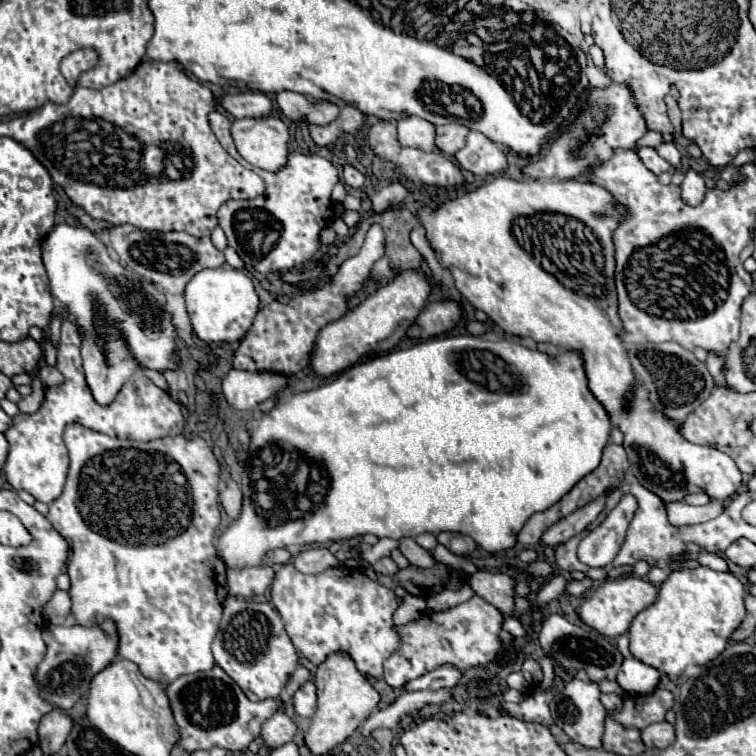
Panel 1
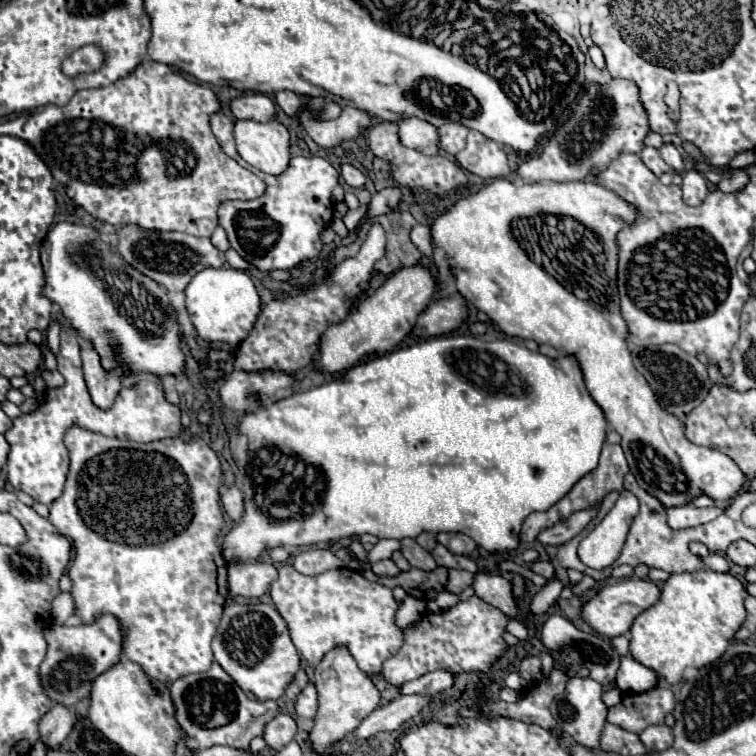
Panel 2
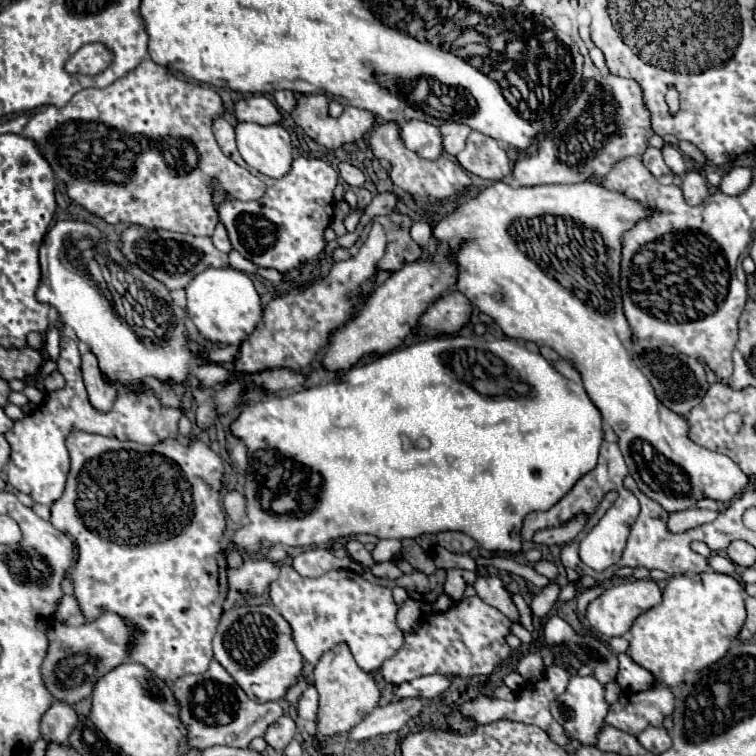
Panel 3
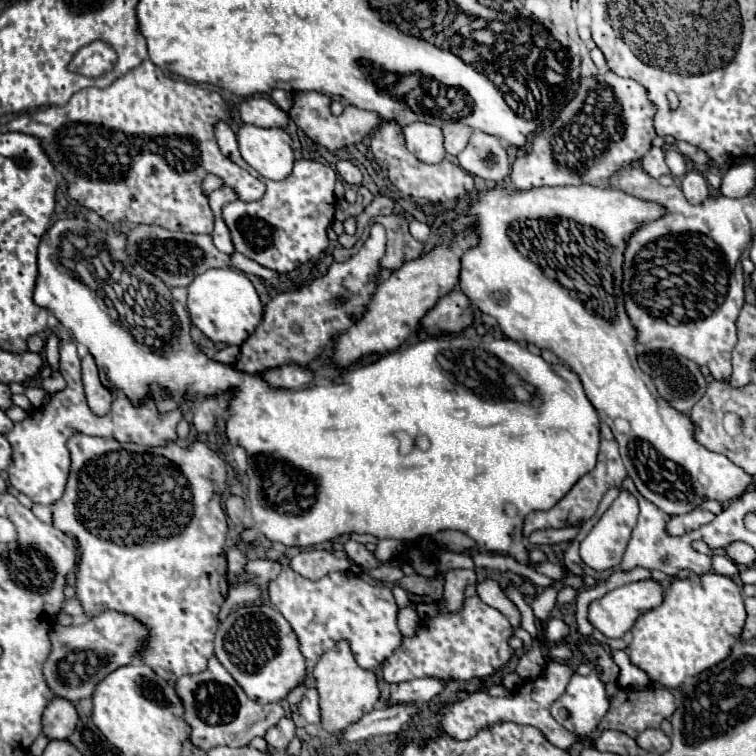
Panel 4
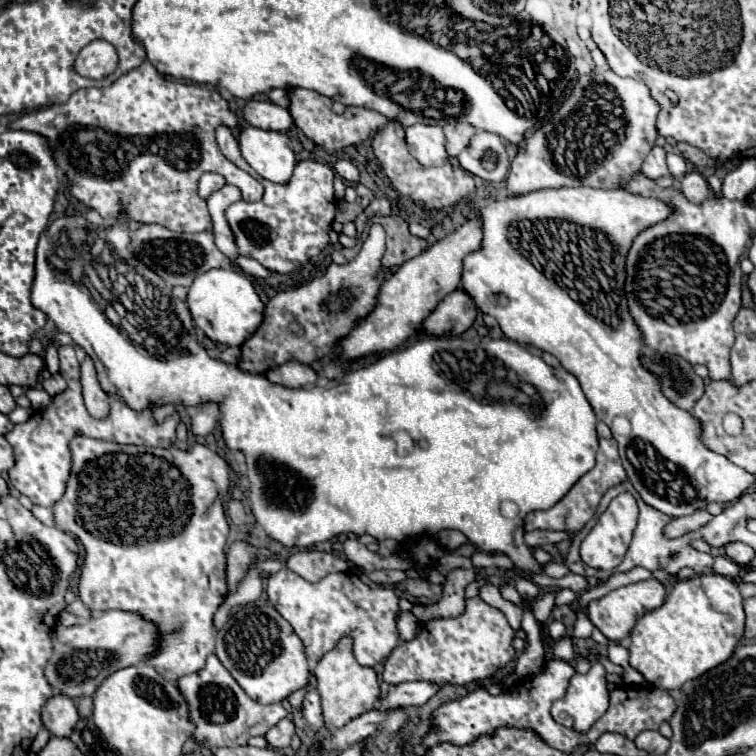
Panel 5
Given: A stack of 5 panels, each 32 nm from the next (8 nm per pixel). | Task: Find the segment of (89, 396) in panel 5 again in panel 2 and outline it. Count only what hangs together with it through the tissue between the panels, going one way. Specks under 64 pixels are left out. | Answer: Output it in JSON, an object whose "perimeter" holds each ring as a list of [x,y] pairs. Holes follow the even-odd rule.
{"perimeter":[[[86,344],[86,348],[82,350],[82,368],[84,368],[84,380],[92,402],[104,410],[112,408],[114,398],[118,396],[124,384],[126,368],[116,368],[114,372],[106,372],[100,366],[100,356],[94,352],[90,344]]]}

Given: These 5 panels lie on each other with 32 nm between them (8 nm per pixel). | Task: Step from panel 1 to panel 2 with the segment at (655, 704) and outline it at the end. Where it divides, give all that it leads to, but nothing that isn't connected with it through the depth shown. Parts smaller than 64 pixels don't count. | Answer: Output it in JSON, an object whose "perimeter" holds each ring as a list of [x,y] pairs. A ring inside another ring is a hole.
{"perimeter":[[[654,686],[642,694],[622,694],[622,702],[608,710],[608,722],[628,732],[640,734],[652,724],[662,724],[664,716],[674,710],[674,694],[670,688]]]}

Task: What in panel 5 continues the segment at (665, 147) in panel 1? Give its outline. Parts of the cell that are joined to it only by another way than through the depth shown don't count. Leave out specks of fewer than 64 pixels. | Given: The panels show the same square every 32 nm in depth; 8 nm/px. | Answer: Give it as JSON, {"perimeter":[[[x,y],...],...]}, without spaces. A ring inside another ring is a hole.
{"perimeter":[[[668,152],[668,170],[674,178],[682,178],[686,174],[686,160],[676,152]]]}

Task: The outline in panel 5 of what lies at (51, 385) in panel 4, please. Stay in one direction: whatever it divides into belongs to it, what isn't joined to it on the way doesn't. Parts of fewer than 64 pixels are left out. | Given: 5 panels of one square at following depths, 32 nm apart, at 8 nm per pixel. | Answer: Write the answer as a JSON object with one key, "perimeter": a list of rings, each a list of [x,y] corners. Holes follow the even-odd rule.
{"perimeter":[[[54,374],[54,376],[50,376],[48,380],[44,380],[42,386],[44,386],[44,390],[46,390],[50,396],[56,396],[56,394],[64,392],[64,388],[66,388],[66,380],[64,380],[60,374]]]}

